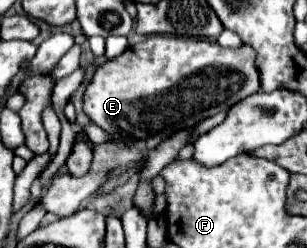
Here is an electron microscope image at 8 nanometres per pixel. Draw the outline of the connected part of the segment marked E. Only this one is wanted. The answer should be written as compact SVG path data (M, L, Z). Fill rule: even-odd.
M147 36L143 42L129 46L121 56L101 66L95 72L93 80L87 84L87 90L83 94L83 112L91 118L93 124L97 124L103 132L111 136L111 142L91 144L93 160L85 176L73 176L69 172L53 176L47 192L41 196L41 204L47 208L47 212L53 212L63 218L71 216L85 198L89 198L93 192L99 190L99 186L107 180L109 172L145 160L145 156L169 136L185 128L193 128L201 120L227 110L229 106L233 106L233 102L239 102L241 98L257 90L259 90L259 78L257 78L253 50L249 50L249 46L241 46L239 50L229 50L229 48L221 48L217 42L211 42L207 38Z

